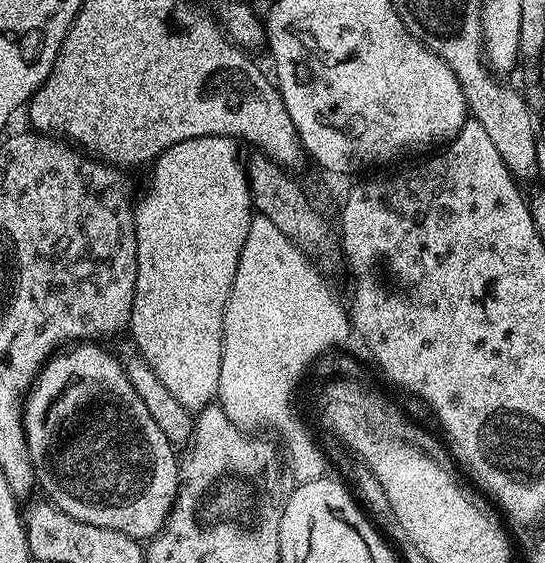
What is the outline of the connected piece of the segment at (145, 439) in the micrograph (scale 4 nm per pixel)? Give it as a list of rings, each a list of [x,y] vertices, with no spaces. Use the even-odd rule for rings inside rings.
[[[76,343],[63,351],[57,352],[48,358],[44,368],[40,370],[40,376],[36,378],[27,397],[24,398],[24,434],[26,435],[26,447],[32,460],[32,469],[36,473],[36,485],[44,488],[43,496],[52,504],[57,505],[63,513],[78,519],[82,523],[90,523],[94,527],[110,527],[114,531],[122,531],[122,535],[130,535],[135,541],[141,543],[159,533],[172,510],[172,504],[176,498],[176,491],[180,486],[180,462],[177,450],[169,443],[168,437],[162,435],[158,423],[154,423],[150,411],[146,411],[146,403],[138,399],[138,391],[128,378],[128,370],[112,353],[107,353],[100,343]]]

